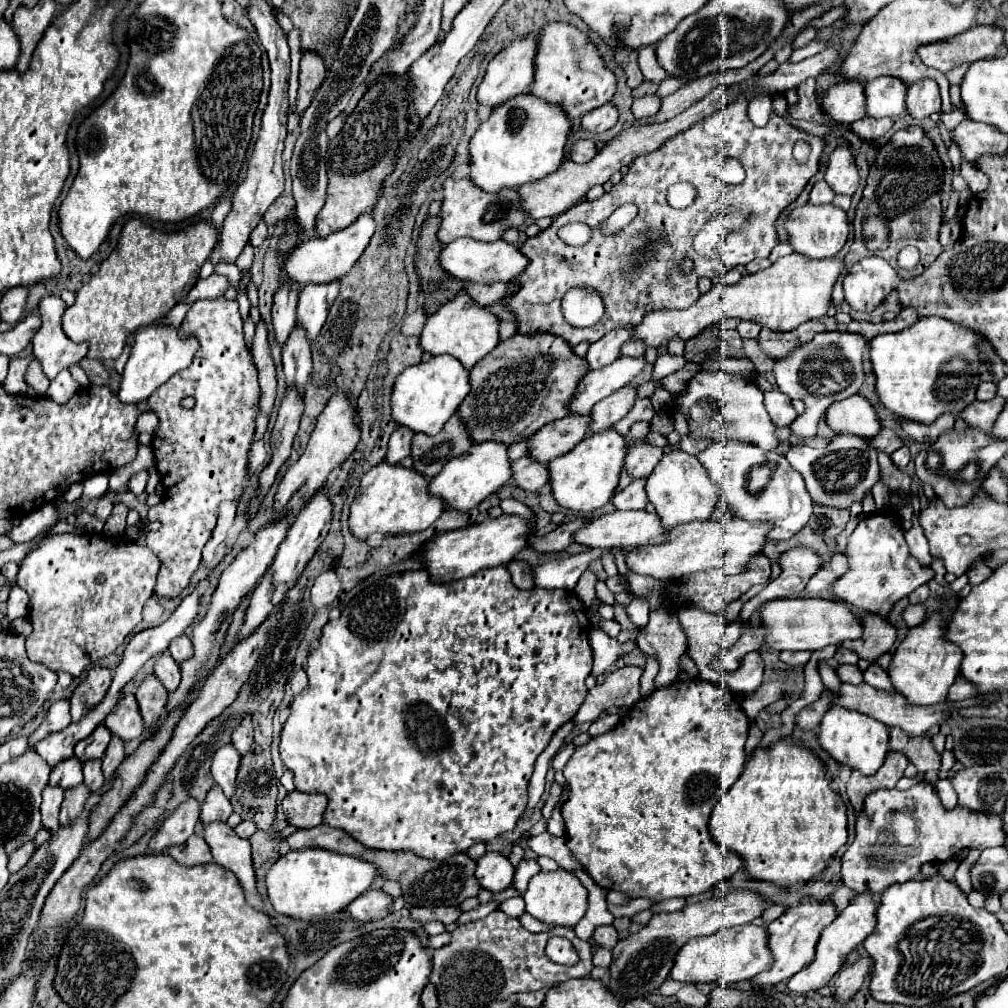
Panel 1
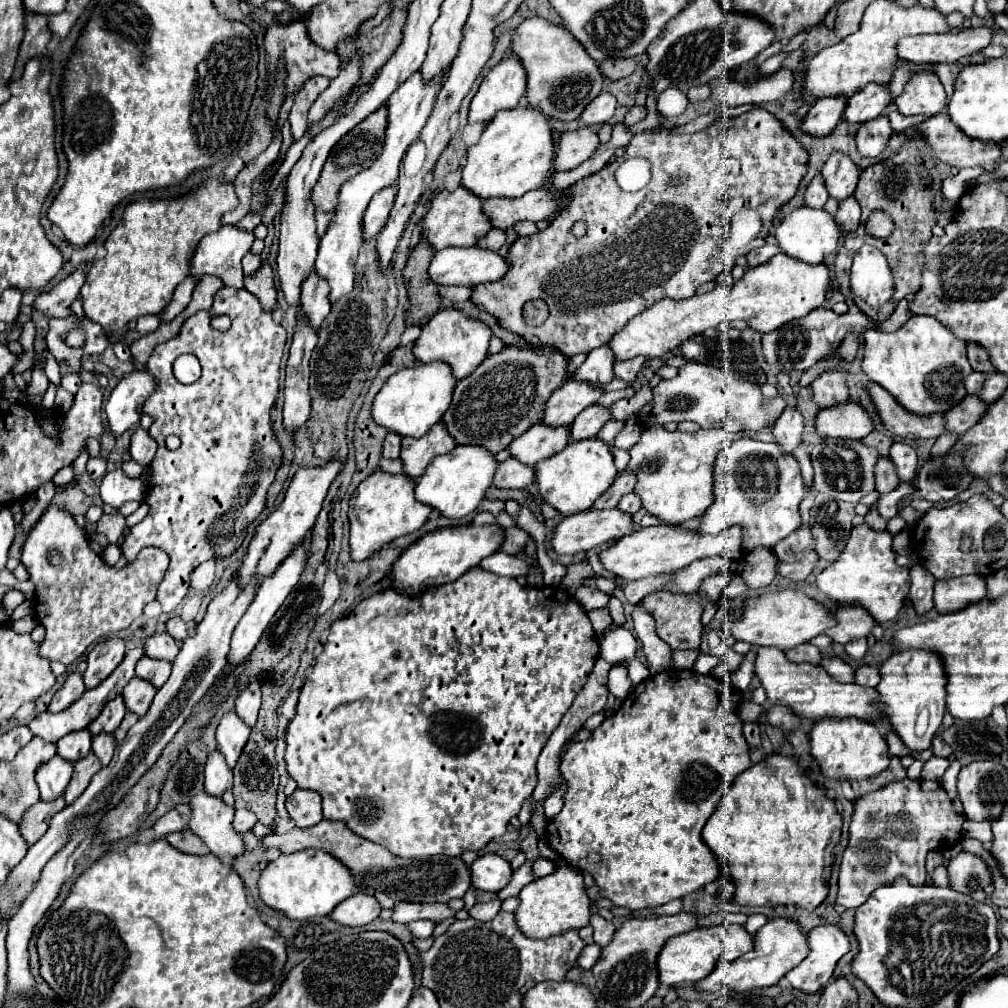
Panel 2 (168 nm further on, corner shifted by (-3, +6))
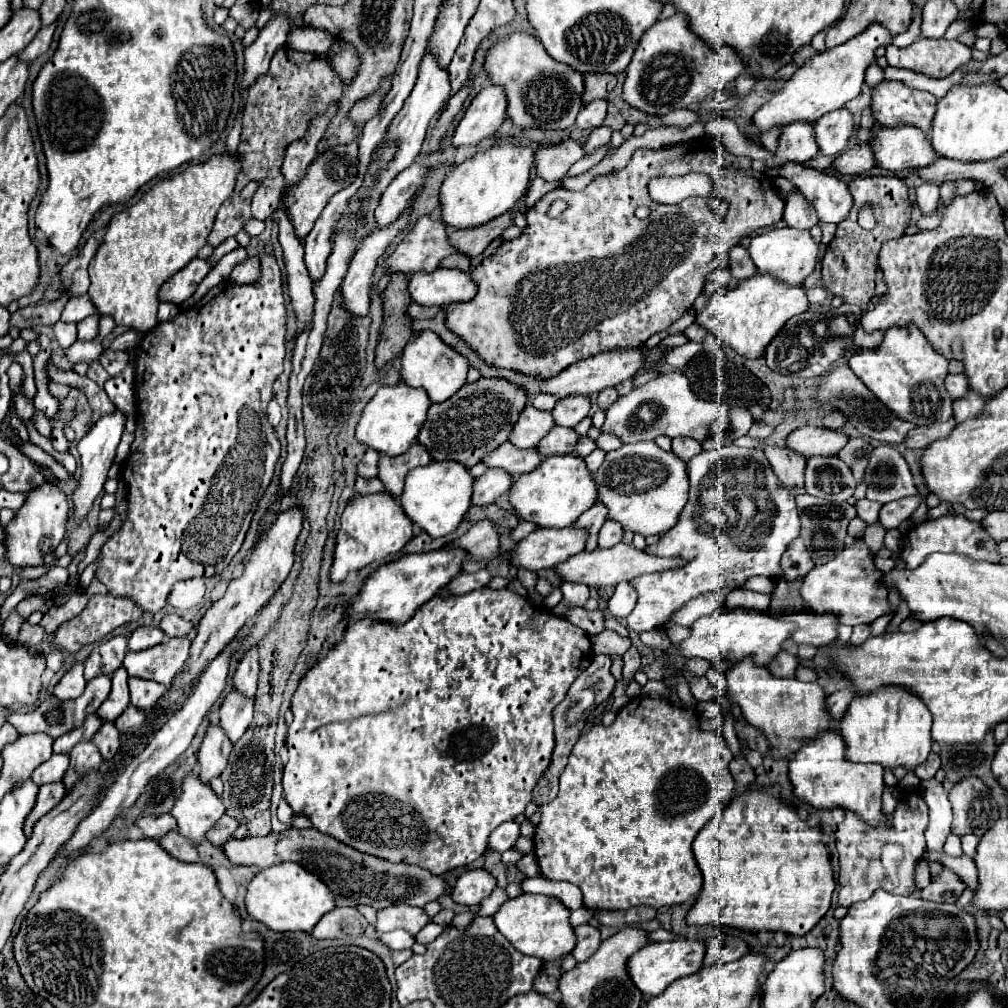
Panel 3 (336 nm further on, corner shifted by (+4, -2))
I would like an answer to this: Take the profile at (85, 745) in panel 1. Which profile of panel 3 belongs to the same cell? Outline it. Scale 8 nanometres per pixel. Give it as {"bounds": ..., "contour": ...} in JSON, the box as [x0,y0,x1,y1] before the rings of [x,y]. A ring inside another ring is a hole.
{"bounds":[99,667,131,721],"contour":[[[121,667],[117,669],[113,675],[111,675],[111,681],[113,681],[113,687],[111,687],[111,693],[109,697],[103,701],[103,705],[99,707],[99,717],[103,717],[105,721],[115,721],[115,717],[119,717],[127,705],[131,703],[129,701],[129,687],[127,687],[127,669]]]}

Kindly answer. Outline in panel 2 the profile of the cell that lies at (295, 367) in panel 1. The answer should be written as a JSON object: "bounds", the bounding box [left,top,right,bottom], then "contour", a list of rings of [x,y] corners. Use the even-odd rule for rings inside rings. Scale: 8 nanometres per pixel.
{"bounds":[300,271,330,331],"contour":[[[314,271],[306,279],[306,285],[302,285],[300,303],[310,329],[318,331],[322,319],[330,313],[330,303],[326,301],[326,281],[322,281]]]}

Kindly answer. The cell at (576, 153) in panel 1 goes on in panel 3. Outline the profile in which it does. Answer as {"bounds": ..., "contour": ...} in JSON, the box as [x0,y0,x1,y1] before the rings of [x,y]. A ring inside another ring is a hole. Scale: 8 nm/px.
{"bounds":[535,139,583,181],"contour":[[[573,139],[561,141],[553,147],[539,147],[535,151],[535,173],[545,181],[559,181],[581,157],[583,145]]]}

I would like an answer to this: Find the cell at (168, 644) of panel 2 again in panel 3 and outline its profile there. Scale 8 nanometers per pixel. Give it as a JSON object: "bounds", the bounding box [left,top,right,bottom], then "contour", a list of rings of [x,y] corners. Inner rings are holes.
{"bounds":[129,627,165,651],"contour":[[[137,627],[129,639],[129,647],[131,651],[141,651],[141,649],[149,649],[151,645],[159,645],[159,641],[163,641],[165,633],[159,627]]]}

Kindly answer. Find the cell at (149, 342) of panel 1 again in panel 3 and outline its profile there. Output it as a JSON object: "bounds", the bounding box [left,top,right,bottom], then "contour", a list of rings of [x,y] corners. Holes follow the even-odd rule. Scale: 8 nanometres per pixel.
{"bounds":[73,411,125,523],"contour":[[[115,411],[115,413],[111,413],[111,415],[101,417],[101,419],[95,423],[95,427],[77,443],[77,451],[79,451],[79,455],[81,455],[81,477],[77,479],[77,487],[75,487],[75,491],[73,491],[73,519],[75,519],[75,523],[81,523],[81,521],[89,515],[95,499],[97,499],[97,497],[101,495],[101,491],[103,491],[103,483],[105,483],[107,471],[109,471],[109,467],[111,467],[111,463],[113,463],[115,449],[117,449],[117,445],[119,445],[121,433],[123,433],[123,425],[125,425],[123,413],[121,413],[121,411]]]}

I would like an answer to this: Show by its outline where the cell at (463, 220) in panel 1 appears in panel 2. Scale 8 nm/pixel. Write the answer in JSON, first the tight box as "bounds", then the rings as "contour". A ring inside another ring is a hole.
{"bounds":[422,187,492,249],"contour":[[[458,187],[456,191],[448,193],[446,189],[440,191],[434,201],[430,203],[430,209],[424,217],[424,229],[422,235],[428,239],[428,243],[434,249],[442,247],[472,247],[476,245],[488,231],[492,229],[492,221],[482,211],[482,199],[478,195],[468,193],[466,187]]]}

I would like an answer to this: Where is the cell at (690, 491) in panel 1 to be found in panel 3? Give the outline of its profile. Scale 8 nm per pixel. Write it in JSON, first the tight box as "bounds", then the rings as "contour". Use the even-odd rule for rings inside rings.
{"bounds":[593,441,689,537],"contour":[[[655,441],[629,443],[609,451],[593,481],[597,485],[597,501],[607,507],[607,519],[617,521],[625,531],[645,537],[667,533],[683,511],[689,493],[685,461],[659,449]]]}

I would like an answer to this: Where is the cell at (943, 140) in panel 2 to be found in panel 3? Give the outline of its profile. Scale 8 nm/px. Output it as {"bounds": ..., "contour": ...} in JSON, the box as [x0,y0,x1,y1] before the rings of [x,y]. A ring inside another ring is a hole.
{"bounds":[869,125,937,171],"contour":[[[911,125],[877,129],[869,139],[869,147],[873,151],[875,165],[891,171],[917,169],[929,165],[937,157],[931,149],[929,137],[923,137],[923,133]]]}

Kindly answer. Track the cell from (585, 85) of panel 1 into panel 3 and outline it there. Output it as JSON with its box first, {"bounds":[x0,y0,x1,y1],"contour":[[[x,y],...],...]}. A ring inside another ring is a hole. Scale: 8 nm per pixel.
{"bounds":[485,33,583,129],"contour":[[[511,33],[489,47],[485,55],[485,71],[493,85],[505,89],[507,117],[513,125],[533,129],[569,129],[583,107],[583,75],[549,57],[541,41],[527,33]]]}

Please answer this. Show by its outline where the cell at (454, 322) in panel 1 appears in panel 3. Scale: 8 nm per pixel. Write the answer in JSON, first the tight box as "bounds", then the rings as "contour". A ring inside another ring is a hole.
{"bounds":[401,331,467,403],"contour":[[[421,331],[417,337],[413,337],[403,353],[401,353],[401,381],[411,387],[421,387],[427,391],[431,403],[447,401],[453,393],[457,393],[467,379],[467,359],[459,353],[455,353],[451,347],[447,347],[433,331]]]}

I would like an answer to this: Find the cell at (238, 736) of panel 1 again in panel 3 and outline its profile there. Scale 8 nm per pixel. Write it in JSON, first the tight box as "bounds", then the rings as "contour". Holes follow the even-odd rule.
{"bounds":[233,647,259,695],"contour":[[[251,647],[251,651],[247,651],[243,655],[243,659],[237,663],[233,683],[239,691],[243,691],[247,695],[255,695],[257,675],[259,675],[259,651],[257,651],[257,647]]]}

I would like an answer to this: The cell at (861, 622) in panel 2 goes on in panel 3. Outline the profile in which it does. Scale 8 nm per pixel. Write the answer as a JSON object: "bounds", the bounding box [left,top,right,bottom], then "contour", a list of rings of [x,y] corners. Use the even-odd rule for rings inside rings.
{"bounds":[783,613,837,647],"contour":[[[791,613],[783,615],[783,619],[793,621],[797,629],[791,633],[791,639],[797,645],[815,645],[815,647],[825,647],[831,645],[837,639],[837,617],[825,617],[825,615],[815,615],[815,613]]]}

